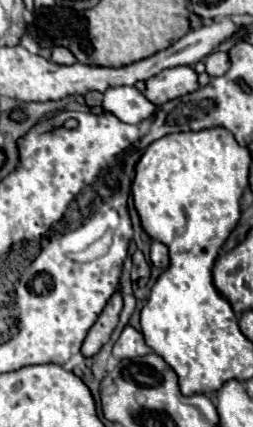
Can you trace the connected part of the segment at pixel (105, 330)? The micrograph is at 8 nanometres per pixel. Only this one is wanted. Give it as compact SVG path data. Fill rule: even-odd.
M120 289L110 297L110 301L106 303L104 311L100 313L98 321L90 327L84 343L82 343L82 353L84 357L92 357L100 351L100 347L110 339L114 327L118 325L118 315L122 311L122 295Z

